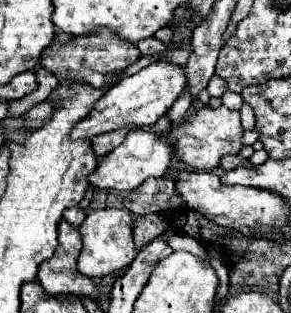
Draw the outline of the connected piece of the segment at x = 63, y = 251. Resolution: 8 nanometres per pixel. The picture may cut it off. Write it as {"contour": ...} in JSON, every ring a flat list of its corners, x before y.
{"contour":[[65,218,59,226,59,246,51,260,39,266,39,282,47,294,75,294,75,296,99,296,101,288,91,278,77,270,77,256,81,252,79,230]]}

